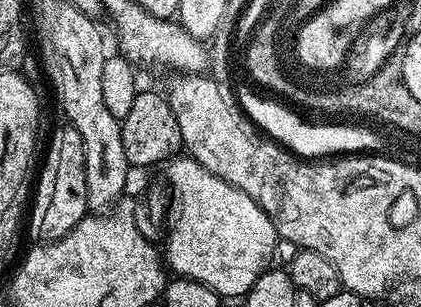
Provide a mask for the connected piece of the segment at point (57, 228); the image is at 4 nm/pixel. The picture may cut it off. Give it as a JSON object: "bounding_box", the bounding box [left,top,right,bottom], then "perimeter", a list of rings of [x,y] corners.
{"bounding_box":[28,122,88,242],"perimeter":[[[69,122],[54,132],[50,149],[46,148],[40,171],[36,176],[36,187],[32,192],[32,203],[28,208],[28,230],[38,242],[49,242],[64,238],[88,215],[85,184],[85,150],[80,134]]]}

